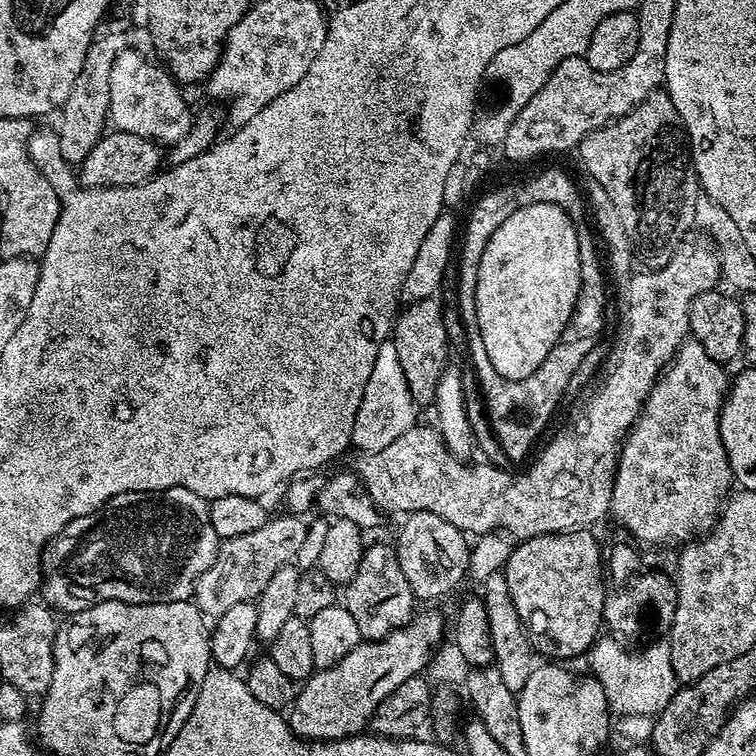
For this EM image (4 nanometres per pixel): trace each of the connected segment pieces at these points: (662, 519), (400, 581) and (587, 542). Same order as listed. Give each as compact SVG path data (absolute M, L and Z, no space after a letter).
M686 342L680 347L680 351L677 352L676 359L669 364L667 370L656 381L656 385L652 388L647 402L641 409L639 419L629 432L628 439L625 440L624 447L622 447L620 452L619 466L616 468L610 512L613 518L615 516L632 535L644 542L650 544L666 542L668 540L680 540L679 542L684 542L705 531L715 521L731 489L734 477L732 475L732 468L729 466L728 455L725 452L725 444L722 442L720 430L720 409L723 407L724 398L727 396L727 391L730 387L730 376L724 373L724 368L725 365L721 361L710 358L710 354L706 354L706 350L701 344Z
M369 543L365 547L357 573L343 585L342 604L348 608L365 641L386 638L412 620L418 601L410 590L410 582L406 582L406 574L402 574L398 554L391 543Z
M573 530L521 539L504 564L503 573L506 586L510 586L510 598L514 598L514 610L518 610L518 618L522 618L524 628L534 641L535 651L552 662L568 662L564 660L583 652L585 655L601 635L606 576L602 562L600 566L600 544L590 533L588 530Z

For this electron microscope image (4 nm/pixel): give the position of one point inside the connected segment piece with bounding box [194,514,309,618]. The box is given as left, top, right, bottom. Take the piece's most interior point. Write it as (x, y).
(243, 567)

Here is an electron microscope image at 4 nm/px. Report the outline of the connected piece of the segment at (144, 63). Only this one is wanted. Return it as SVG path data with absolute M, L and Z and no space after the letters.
M131 46L120 50L114 58L113 69L110 70L111 127L117 132L138 134L138 138L150 138L161 146L179 144L192 127L193 113L188 113L188 104L180 93L181 85L172 79L171 72L161 67L155 59L152 61L148 58Z

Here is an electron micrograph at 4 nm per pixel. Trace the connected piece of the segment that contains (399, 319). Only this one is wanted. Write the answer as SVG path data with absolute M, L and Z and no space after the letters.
M433 298L409 303L397 315L390 333L390 348L398 352L398 361L402 364L409 390L420 406L431 405L435 401L438 382L450 367L448 324L444 321L444 308L438 301Z

